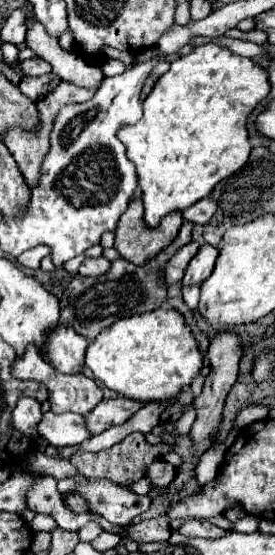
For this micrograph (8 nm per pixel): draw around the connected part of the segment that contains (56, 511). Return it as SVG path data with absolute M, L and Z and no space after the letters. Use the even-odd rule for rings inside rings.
M34 475L34 483L26 491L26 507L34 513L54 517L58 527L78 531L90 521L90 513L74 513L56 489L56 479L50 475Z

